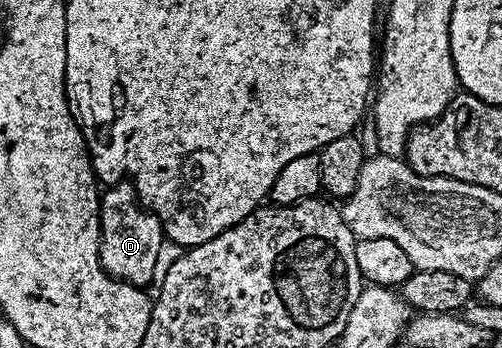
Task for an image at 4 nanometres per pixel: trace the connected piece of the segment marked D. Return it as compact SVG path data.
M128 180L114 182L102 193L99 224L101 225L99 244L101 267L112 278L118 278L121 282L130 282L132 286L142 288L148 287L155 276L155 256L159 256L163 231L157 215L142 206L132 182Z

